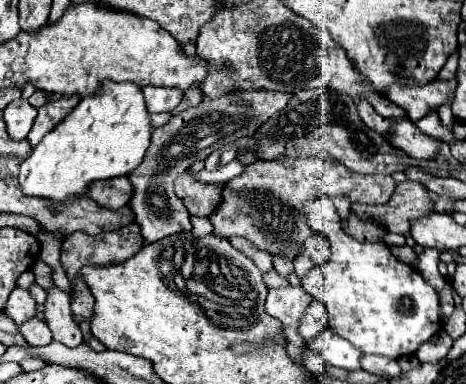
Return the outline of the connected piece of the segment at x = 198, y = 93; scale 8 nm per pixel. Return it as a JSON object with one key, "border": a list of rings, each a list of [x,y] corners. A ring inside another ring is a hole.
{"border":[[[188,87],[188,93],[184,93],[182,103],[180,103],[180,105],[178,105],[178,107],[172,111],[172,115],[182,113],[182,111],[186,111],[186,109],[190,109],[190,107],[200,105],[200,103],[202,103],[202,99],[204,99],[202,89],[198,89],[198,87]]]}

